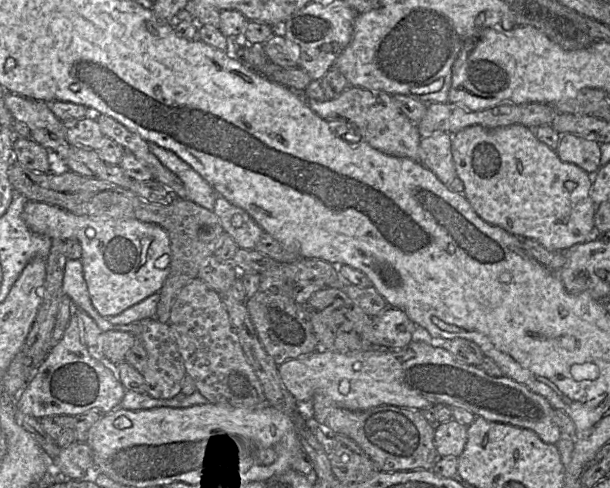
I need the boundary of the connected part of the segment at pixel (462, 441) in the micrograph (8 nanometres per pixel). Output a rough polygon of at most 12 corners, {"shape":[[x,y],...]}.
{"shape":[[454,418],[434,426],[440,457],[459,457],[468,427]]}

